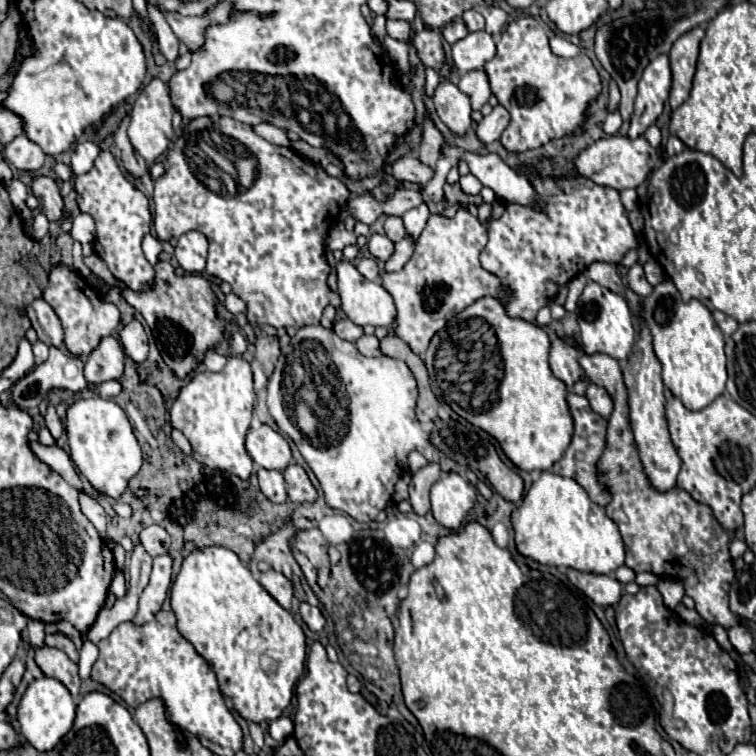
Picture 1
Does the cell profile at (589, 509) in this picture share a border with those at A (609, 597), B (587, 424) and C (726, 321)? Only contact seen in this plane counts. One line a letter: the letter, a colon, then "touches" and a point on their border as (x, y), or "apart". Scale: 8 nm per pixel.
A: touches (589, 572)
B: touches (579, 485)
C: apart

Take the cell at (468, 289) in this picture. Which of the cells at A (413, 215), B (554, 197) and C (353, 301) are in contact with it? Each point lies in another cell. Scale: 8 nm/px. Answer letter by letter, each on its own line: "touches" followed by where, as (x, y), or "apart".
A: touches (424, 227)
B: touches (491, 271)
C: touches (394, 306)

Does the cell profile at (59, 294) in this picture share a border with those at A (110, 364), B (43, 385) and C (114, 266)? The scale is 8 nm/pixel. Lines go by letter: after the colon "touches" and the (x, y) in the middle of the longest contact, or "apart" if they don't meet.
A: touches (97, 344)
B: touches (76, 355)
C: apart

